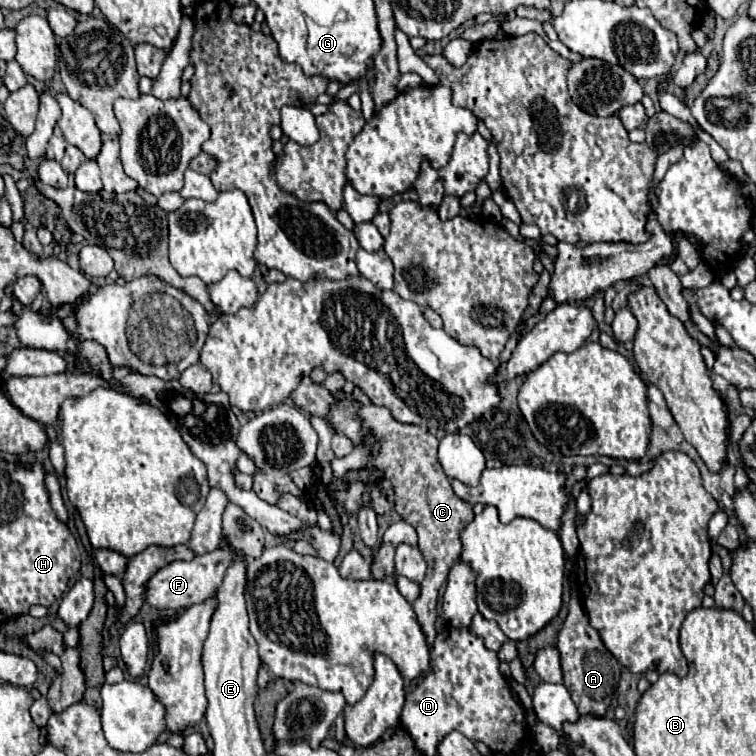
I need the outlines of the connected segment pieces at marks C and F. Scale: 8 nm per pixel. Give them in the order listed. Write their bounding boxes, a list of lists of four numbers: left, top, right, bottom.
[[332,406,474,646],[144,548,234,610]]

